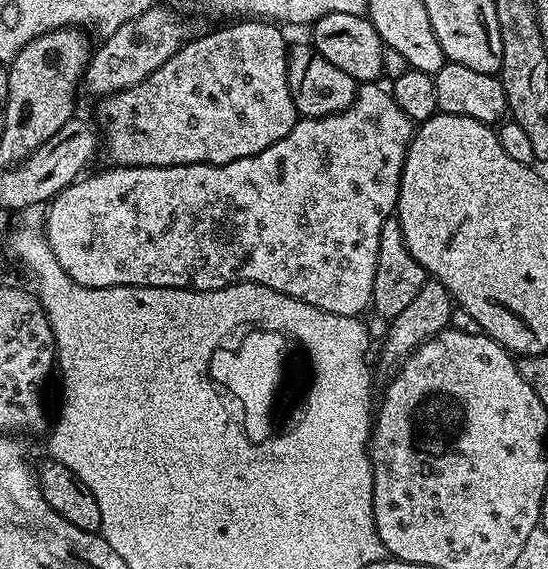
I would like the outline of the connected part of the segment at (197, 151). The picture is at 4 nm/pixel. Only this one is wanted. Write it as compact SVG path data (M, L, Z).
M238 19L233 23L226 23L223 29L215 33L206 33L203 37L195 36L187 40L186 44L168 59L148 79L144 79L136 87L121 89L113 93L111 97L103 97L97 102L98 121L96 125L104 134L104 141L110 144L110 157L115 166L119 165L143 165L144 167L172 167L173 165L223 165L232 163L236 159L255 157L260 151L272 147L284 135L292 131L292 127L300 120L296 107L292 103L292 95L288 87L288 75L286 74L286 54L288 52L288 41L282 38L282 33L277 24L266 19Z

